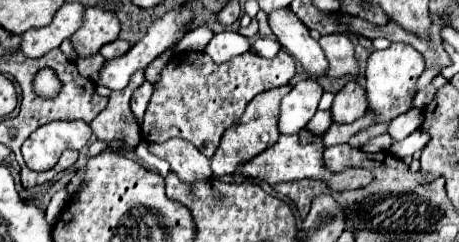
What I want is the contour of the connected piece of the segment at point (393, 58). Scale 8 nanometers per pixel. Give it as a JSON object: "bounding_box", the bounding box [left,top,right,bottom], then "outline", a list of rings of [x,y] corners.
{"bounding_box":[367,43,423,123],"outline":[[[391,43],[391,47],[381,51],[371,51],[367,59],[367,101],[369,109],[377,113],[377,123],[391,121],[403,111],[411,109],[411,95],[415,93],[415,81],[423,73],[423,55],[409,43]]]}

